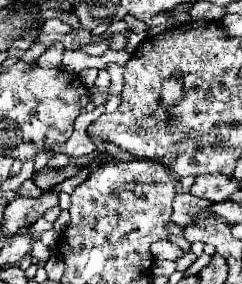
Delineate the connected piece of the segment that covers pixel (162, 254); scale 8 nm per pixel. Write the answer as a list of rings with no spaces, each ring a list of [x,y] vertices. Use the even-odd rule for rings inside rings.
[[[160,240],[160,242],[152,244],[152,256],[156,260],[178,260],[180,256],[184,256],[184,252],[176,244],[172,244],[168,240]]]

